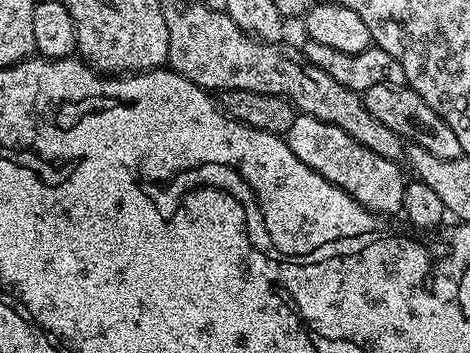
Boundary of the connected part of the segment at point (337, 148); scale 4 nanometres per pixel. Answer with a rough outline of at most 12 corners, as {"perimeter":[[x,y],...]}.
{"perimeter":[[299,114],[285,139],[376,214],[402,209],[400,165]]}

